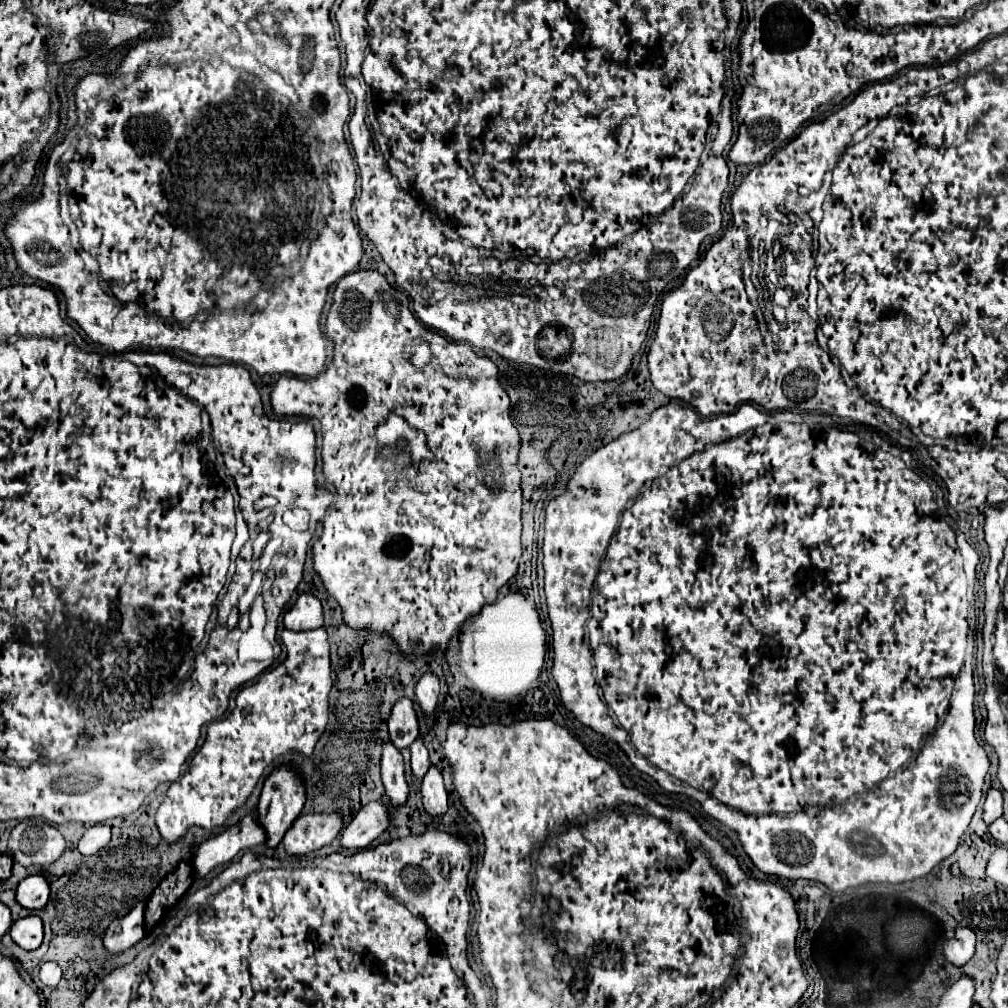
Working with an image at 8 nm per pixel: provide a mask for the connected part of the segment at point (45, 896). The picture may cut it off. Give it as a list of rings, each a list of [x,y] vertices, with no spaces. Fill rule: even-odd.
[[[29,876],[19,882],[15,898],[27,910],[41,910],[49,900],[49,884],[43,876]]]

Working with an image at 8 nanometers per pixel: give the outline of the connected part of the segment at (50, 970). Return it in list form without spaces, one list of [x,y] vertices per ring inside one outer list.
[[[45,962],[39,970],[39,980],[45,984],[45,986],[57,986],[59,980],[61,980],[61,968],[55,964],[55,962]]]

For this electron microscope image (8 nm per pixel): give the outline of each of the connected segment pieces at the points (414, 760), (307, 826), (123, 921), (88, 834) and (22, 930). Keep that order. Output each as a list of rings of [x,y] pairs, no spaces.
[[[415,740],[411,744],[411,770],[413,770],[413,776],[417,780],[423,780],[425,772],[431,768],[431,762],[429,762],[429,754],[427,754],[427,748],[423,746],[421,740]]]
[[[305,814],[299,816],[283,838],[289,856],[307,856],[325,844],[333,842],[343,828],[341,816],[333,814]]]
[[[137,904],[127,916],[113,920],[113,924],[109,924],[105,938],[103,938],[103,946],[107,952],[111,954],[121,954],[127,948],[135,946],[143,936],[143,910],[145,904]]]
[[[93,826],[85,830],[85,834],[79,840],[79,852],[83,856],[93,856],[99,850],[103,850],[111,840],[111,828],[109,826]]]
[[[27,916],[13,922],[9,930],[13,942],[23,950],[37,950],[43,940],[43,924],[39,916]]]

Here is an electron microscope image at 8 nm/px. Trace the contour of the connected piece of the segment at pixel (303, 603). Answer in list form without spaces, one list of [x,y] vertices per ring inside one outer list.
[[[301,594],[295,604],[285,612],[283,616],[285,628],[293,632],[305,632],[305,630],[315,630],[323,626],[323,610],[321,602],[315,596]]]

